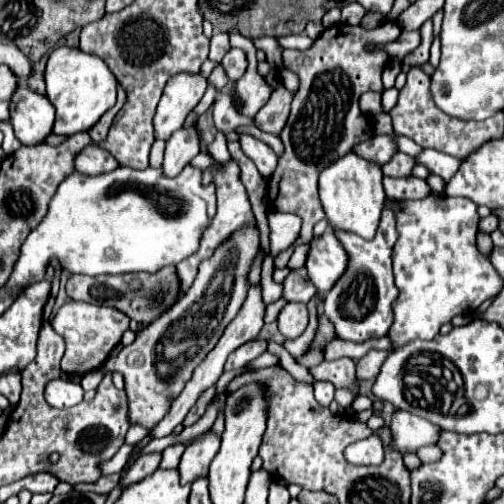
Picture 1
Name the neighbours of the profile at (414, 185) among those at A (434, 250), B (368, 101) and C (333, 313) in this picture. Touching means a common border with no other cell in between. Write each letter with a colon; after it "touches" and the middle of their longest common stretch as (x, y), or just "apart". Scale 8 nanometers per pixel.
A: touches (416, 200)
B: apart
C: touches (392, 199)

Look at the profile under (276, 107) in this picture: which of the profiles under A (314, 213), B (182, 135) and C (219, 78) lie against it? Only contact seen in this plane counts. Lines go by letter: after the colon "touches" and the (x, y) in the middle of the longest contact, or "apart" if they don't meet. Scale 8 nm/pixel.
A: touches (288, 114)
B: apart
C: apart

